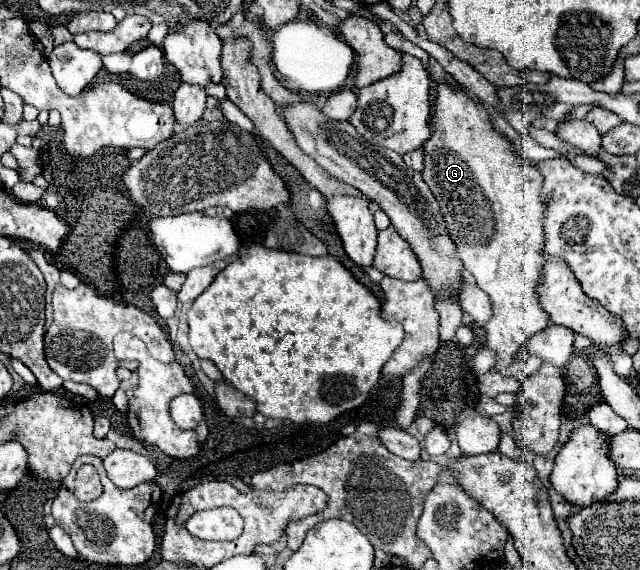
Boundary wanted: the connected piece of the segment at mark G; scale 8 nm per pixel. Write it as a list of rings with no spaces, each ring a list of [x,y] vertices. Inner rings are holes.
[[[448,81],[438,83],[432,117],[434,133],[422,145],[422,177],[440,205],[464,269],[470,271],[478,287],[490,295],[494,315],[486,325],[486,343],[498,353],[494,367],[502,375],[514,377],[524,369],[524,343],[528,343],[528,335],[534,335],[550,325],[548,313],[542,309],[536,293],[536,287],[540,287],[544,279],[544,217],[548,199],[544,197],[542,173],[538,171],[536,163],[526,159],[518,147],[494,127],[490,113],[468,95],[470,91],[460,85],[452,85]]]

